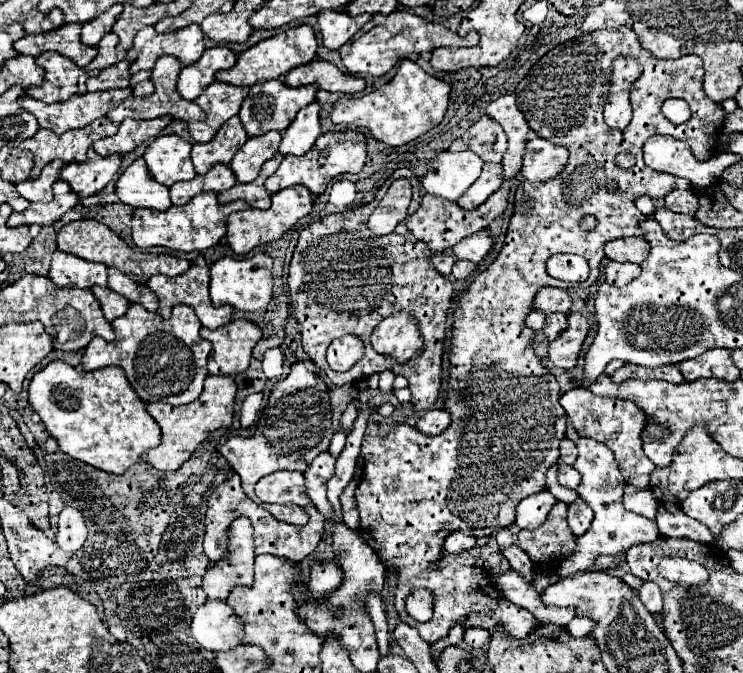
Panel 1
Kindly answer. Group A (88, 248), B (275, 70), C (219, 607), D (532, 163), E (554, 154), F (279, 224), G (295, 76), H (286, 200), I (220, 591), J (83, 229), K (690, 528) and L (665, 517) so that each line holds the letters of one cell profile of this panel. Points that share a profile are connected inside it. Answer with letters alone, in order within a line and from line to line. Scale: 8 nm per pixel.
A J
B
C
D E
F H
G
I
K L

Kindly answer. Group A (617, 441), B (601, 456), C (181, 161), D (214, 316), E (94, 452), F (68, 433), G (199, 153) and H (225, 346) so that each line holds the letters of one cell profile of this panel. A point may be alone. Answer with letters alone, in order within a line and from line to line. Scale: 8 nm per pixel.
A
B
C
D
E F
G
H

